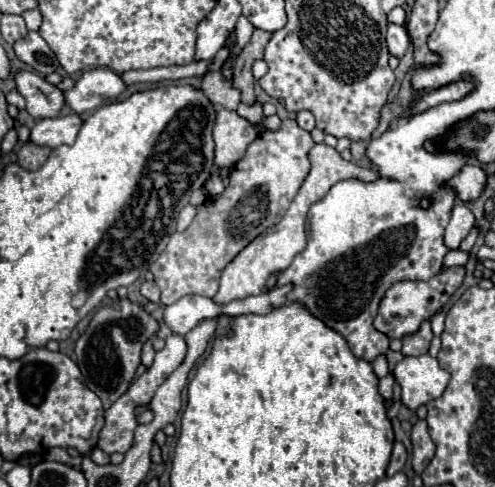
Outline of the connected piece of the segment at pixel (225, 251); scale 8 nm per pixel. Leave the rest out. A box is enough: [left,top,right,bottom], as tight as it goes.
[150,118,314,304]

